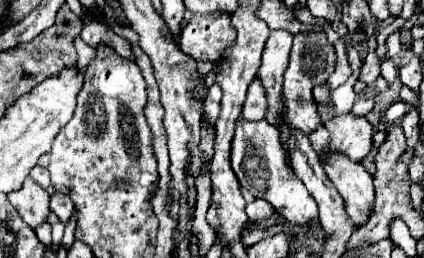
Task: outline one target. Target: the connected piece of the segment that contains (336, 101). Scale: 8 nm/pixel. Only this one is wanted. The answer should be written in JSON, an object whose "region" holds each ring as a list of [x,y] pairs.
{"region":[[[345,42],[348,60],[351,61],[352,75],[349,79],[338,88],[332,91],[333,104],[336,114],[350,113],[357,99],[357,95],[353,90],[353,86],[359,79],[359,71],[361,71],[361,63],[359,63],[359,53],[352,42]]]}

